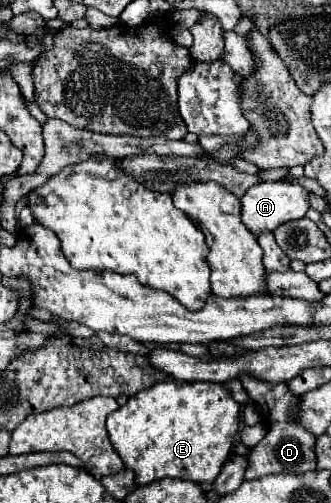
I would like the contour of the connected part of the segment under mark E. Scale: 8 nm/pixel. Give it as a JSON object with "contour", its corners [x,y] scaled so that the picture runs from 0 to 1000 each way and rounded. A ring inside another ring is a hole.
{"contour":[[[502,755],[387,791],[375,807],[326,827],[320,851],[344,895],[369,911],[375,930],[405,938],[417,966],[489,950],[640,962],[695,907],[719,831],[725,807],[671,763],[562,755],[532,763]]]}

